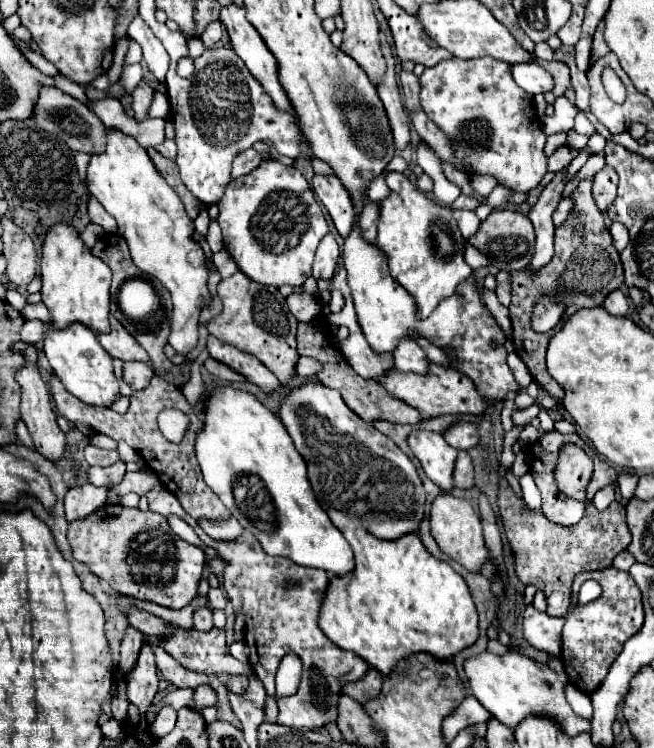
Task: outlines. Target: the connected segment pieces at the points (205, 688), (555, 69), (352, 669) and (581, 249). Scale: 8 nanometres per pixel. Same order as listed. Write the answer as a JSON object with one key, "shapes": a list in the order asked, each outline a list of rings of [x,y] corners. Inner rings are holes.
{"shapes":[[[[199,685],[195,689],[195,699],[193,699],[193,707],[195,709],[201,709],[201,707],[207,707],[207,705],[215,705],[217,703],[217,693],[215,689],[211,689],[209,685]]],[[[535,59],[535,63],[541,65],[545,71],[551,73],[551,77],[553,77],[553,81],[555,81],[553,93],[555,93],[557,97],[564,96],[570,85],[568,66],[561,61],[541,61],[541,59]]],[[[157,485],[151,495],[147,495],[151,511],[167,517],[175,513],[183,521],[187,521],[199,539],[217,551],[219,559],[225,561],[223,567],[223,591],[229,595],[235,613],[245,615],[245,643],[249,645],[249,665],[253,673],[263,681],[267,695],[277,701],[279,707],[279,725],[295,727],[295,729],[319,729],[329,721],[335,721],[337,699],[341,695],[343,681],[355,681],[355,677],[363,677],[367,671],[367,663],[347,651],[337,647],[317,625],[319,601],[323,599],[323,589],[327,587],[329,573],[315,567],[303,567],[293,563],[287,557],[271,557],[267,555],[259,541],[245,529],[241,537],[235,541],[215,541],[211,539],[199,523],[181,509],[179,501],[163,487]],[[285,653],[295,653],[303,659],[303,677],[299,691],[291,697],[277,697],[275,693],[275,671]]],[[[585,179],[579,183],[579,187],[571,193],[571,199],[575,201],[575,209],[571,217],[555,229],[555,255],[553,259],[541,267],[539,271],[523,269],[523,271],[511,271],[511,323],[513,323],[513,343],[517,355],[523,359],[523,363],[529,367],[533,379],[551,393],[557,401],[563,399],[563,389],[553,381],[553,377],[547,373],[545,367],[545,351],[549,345],[549,339],[557,333],[559,325],[547,333],[537,333],[531,327],[531,313],[533,307],[541,297],[553,297],[555,301],[567,303],[565,307],[565,319],[569,319],[577,305],[583,305],[587,301],[587,307],[599,307],[603,305],[605,297],[619,289],[623,283],[623,265],[619,259],[619,251],[613,247],[613,239],[609,229],[603,223],[603,213],[597,209],[593,197],[591,197],[591,179]]]]}

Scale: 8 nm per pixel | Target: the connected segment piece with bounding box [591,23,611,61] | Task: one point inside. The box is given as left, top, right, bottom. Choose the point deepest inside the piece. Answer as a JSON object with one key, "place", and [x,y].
{"place":[600,48]}

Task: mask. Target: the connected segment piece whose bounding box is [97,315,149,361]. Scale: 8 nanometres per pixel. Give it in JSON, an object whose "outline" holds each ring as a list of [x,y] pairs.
{"outline":[[[111,315],[111,331],[109,333],[97,333],[99,343],[103,349],[121,361],[149,361],[147,351],[125,331],[125,327]]]}

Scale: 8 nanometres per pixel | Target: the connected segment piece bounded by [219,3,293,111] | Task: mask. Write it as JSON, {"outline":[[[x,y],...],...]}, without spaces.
{"outline":[[[231,3],[231,5],[227,5],[227,7],[221,7],[219,21],[227,27],[229,39],[231,39],[231,43],[233,43],[235,53],[243,59],[243,63],[247,65],[247,69],[259,79],[259,83],[263,85],[263,89],[267,89],[267,93],[271,95],[271,99],[273,99],[273,103],[277,105],[277,109],[293,111],[293,107],[291,107],[291,103],[289,103],[289,97],[287,97],[287,93],[283,91],[283,87],[279,85],[279,79],[277,79],[277,61],[275,61],[273,53],[267,49],[267,45],[265,45],[265,41],[261,39],[261,35],[257,33],[257,29],[245,19],[245,7],[243,7],[243,5],[237,5],[237,3]]]}

